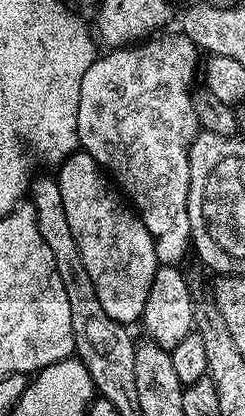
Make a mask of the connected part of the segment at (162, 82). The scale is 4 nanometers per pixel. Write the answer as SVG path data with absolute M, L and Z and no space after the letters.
M167 34L164 38L151 36L138 44L108 49L104 58L103 55L96 57L89 72L85 72L85 80L81 80L81 100L77 104L80 147L97 160L141 215L145 228L149 228L149 236L153 236L159 261L165 266L182 263L187 250L189 254L193 246L187 211L191 183L188 151L200 129L191 90L197 47L187 37L176 34Z

